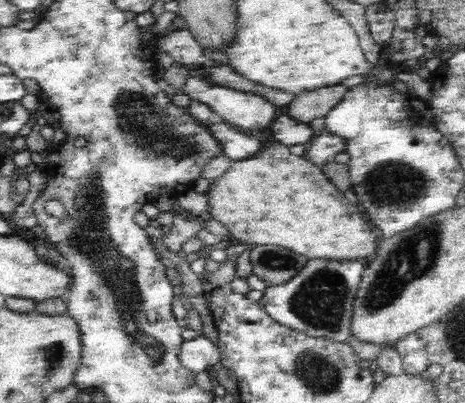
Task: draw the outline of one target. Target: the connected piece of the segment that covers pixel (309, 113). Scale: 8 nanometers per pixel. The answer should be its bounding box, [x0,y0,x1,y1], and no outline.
[287,83,349,123]

